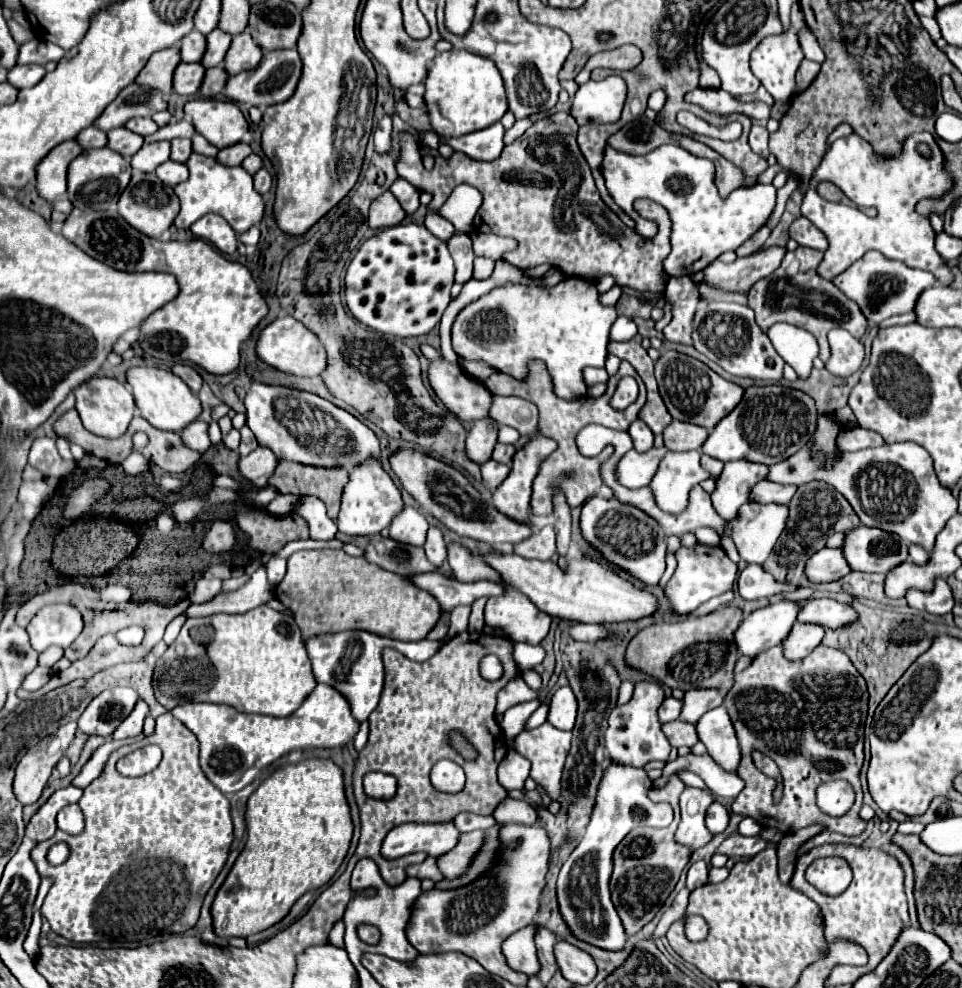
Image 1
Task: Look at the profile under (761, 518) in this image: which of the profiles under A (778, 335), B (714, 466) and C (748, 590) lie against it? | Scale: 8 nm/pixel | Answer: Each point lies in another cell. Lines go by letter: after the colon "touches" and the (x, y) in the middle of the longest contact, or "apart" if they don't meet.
A: apart
B: apart
C: touches (754, 564)

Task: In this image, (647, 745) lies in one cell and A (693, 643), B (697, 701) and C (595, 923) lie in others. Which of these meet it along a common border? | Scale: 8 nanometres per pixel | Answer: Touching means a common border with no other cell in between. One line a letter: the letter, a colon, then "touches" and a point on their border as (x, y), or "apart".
A: touches (659, 683)
B: apart
C: touches (625, 764)

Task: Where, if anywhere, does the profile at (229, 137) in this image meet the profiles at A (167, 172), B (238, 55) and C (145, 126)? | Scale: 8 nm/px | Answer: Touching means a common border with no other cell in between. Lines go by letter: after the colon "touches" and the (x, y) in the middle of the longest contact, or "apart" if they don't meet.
A: apart
B: apart
C: apart

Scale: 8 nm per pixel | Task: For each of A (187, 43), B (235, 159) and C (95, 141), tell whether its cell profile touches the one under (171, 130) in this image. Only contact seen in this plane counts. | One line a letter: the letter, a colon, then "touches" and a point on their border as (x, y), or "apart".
A: apart
B: apart
C: apart

